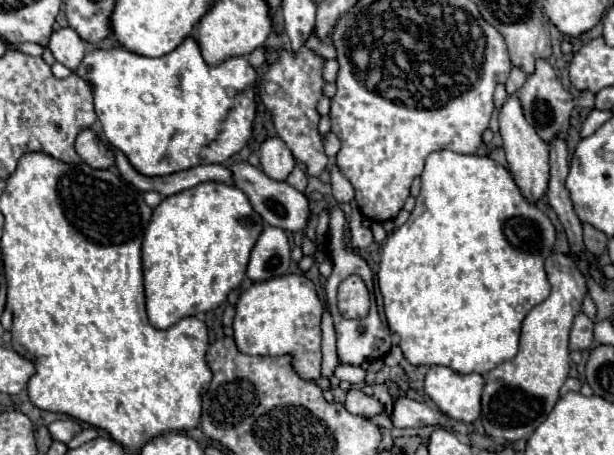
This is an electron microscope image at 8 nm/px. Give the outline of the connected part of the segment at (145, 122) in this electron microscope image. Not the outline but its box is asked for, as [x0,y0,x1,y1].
[76,37,258,177]

